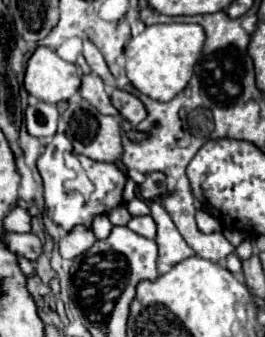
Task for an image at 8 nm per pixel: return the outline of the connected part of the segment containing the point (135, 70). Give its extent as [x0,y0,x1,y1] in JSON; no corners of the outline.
[126,24,204,102]

